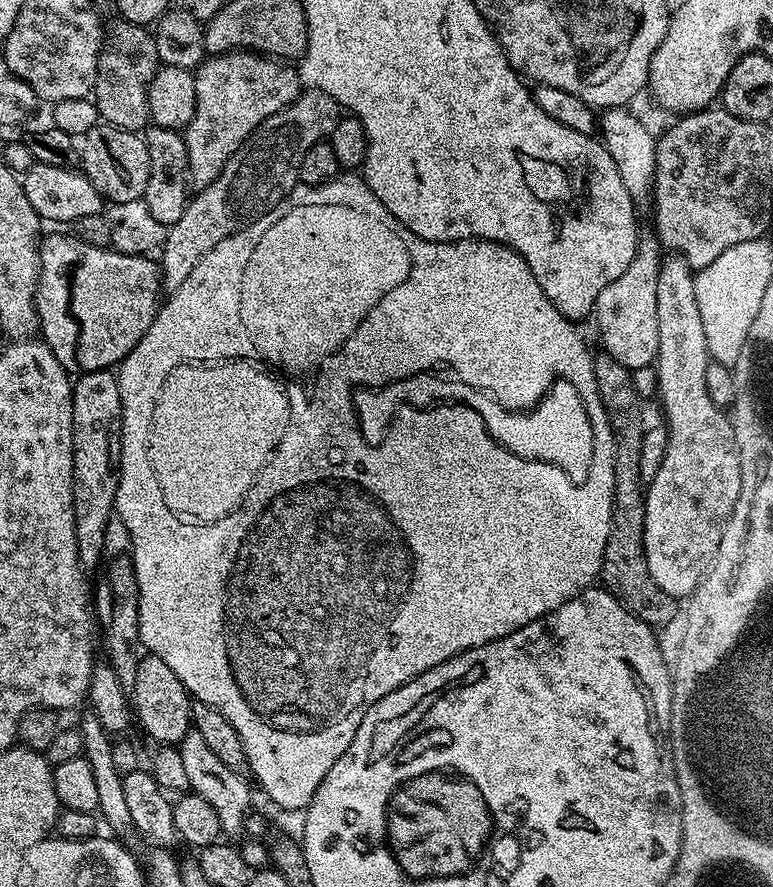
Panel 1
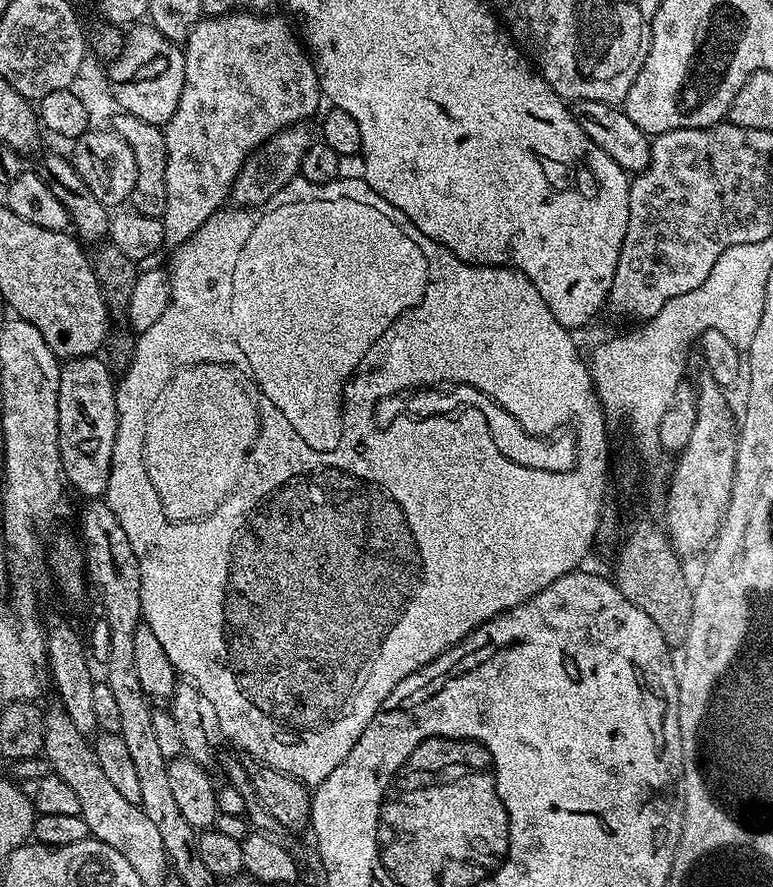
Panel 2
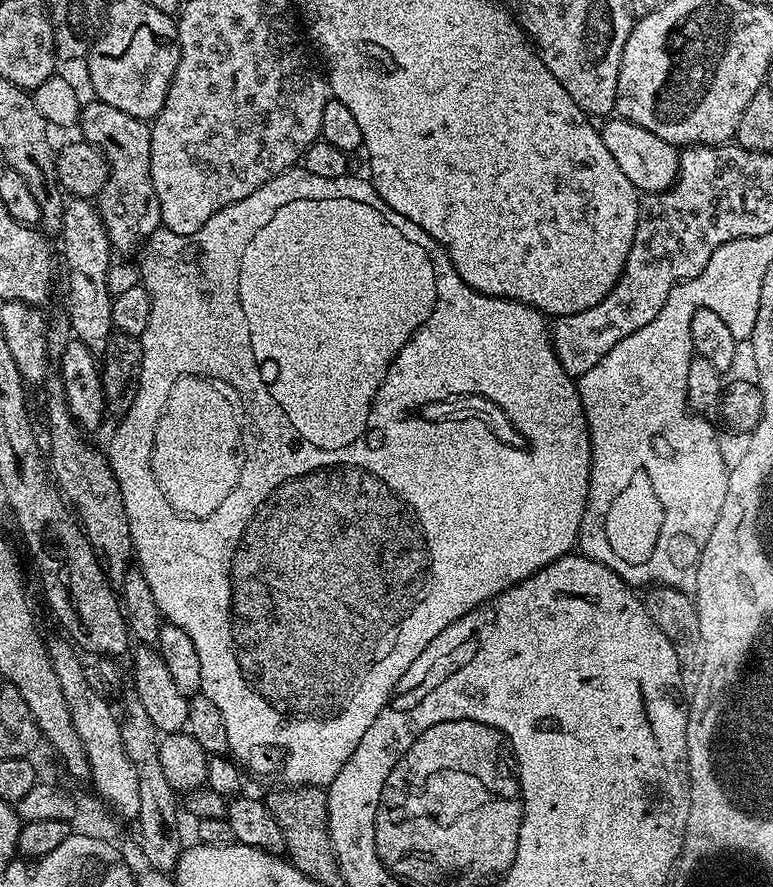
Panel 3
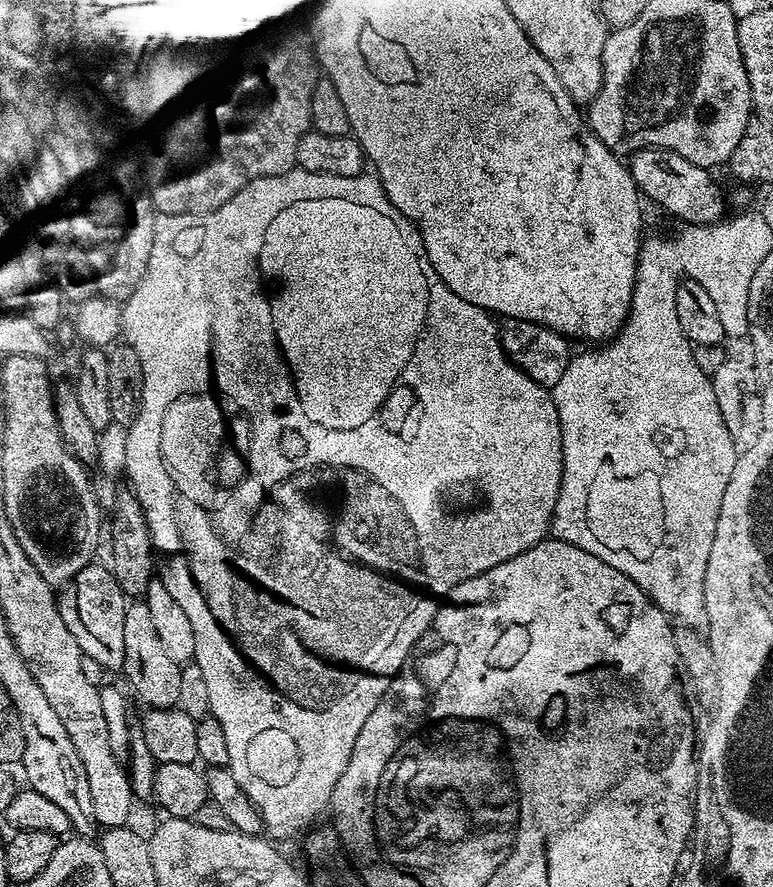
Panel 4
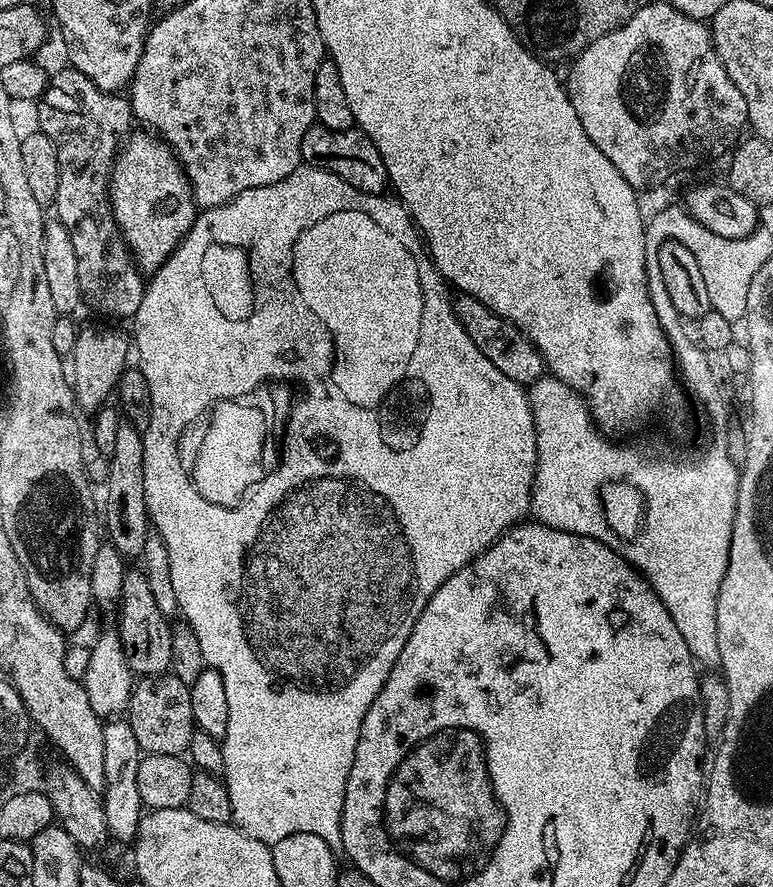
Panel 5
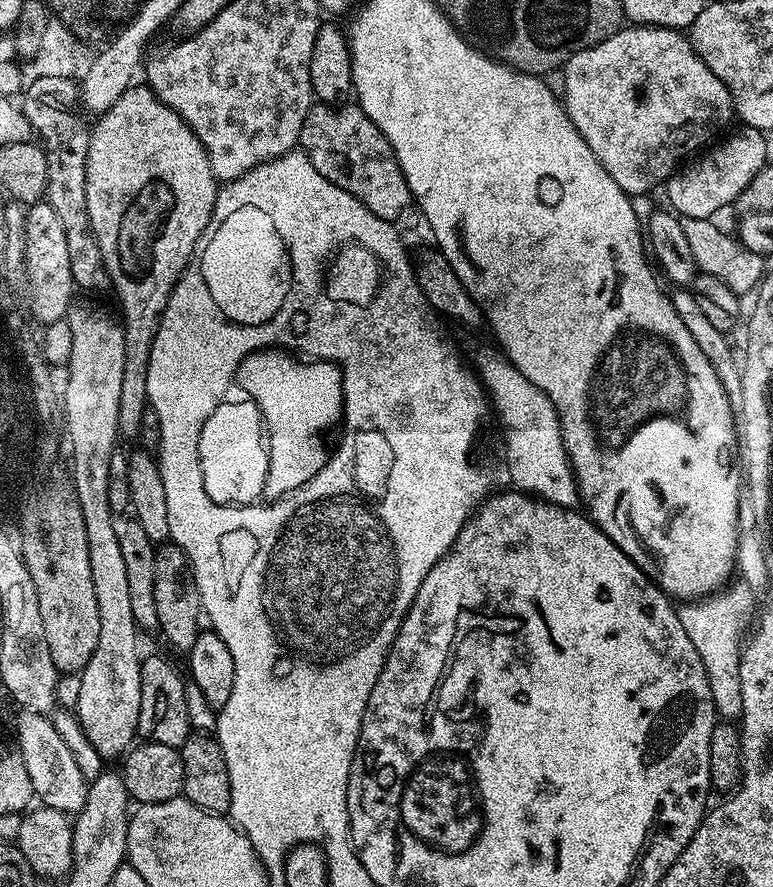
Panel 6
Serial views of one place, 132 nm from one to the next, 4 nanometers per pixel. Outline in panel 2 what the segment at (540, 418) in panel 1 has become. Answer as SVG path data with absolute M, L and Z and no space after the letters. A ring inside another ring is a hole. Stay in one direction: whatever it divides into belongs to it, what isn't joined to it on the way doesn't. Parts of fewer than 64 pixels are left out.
M465 384L455 385L447 390L440 386L433 386L412 390L407 394L388 396L384 400L379 400L376 404L376 420L380 428L388 429L400 417L439 416L465 408L479 410L482 418L486 418L486 426L490 426L490 438L494 438L494 446L498 446L498 449L506 454L506 458L510 458L510 462L532 467L534 470L560 472L574 470L576 442L571 435L556 434L549 438L530 434L517 422L514 414L502 410L502 406L498 406L498 402L494 402L486 394L482 394Z

